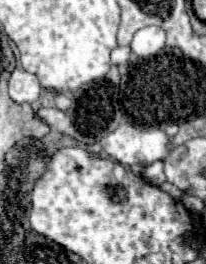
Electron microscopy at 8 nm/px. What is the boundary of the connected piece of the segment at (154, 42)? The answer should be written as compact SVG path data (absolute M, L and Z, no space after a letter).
M147 26L141 28L131 42L131 50L133 54L141 56L141 58L149 58L155 56L161 48L165 46L165 32L159 26Z

